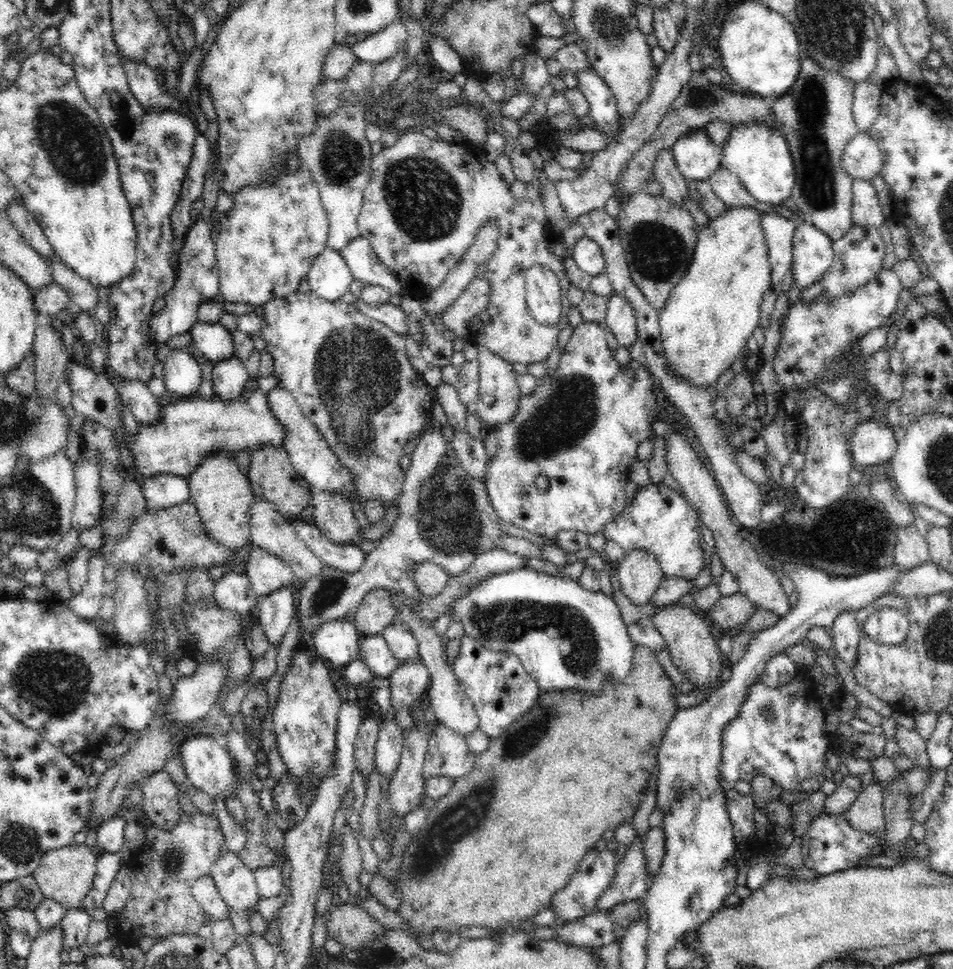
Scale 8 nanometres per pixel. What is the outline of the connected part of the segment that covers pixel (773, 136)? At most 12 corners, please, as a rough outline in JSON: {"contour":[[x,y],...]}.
{"contour":[[762,123],[733,125],[721,166],[758,202],[790,197],[787,140]]}

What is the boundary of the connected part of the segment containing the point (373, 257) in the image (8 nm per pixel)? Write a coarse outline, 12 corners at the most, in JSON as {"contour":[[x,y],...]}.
{"contour":[[366,237],[341,250],[354,279],[403,295],[403,282],[382,264]]}

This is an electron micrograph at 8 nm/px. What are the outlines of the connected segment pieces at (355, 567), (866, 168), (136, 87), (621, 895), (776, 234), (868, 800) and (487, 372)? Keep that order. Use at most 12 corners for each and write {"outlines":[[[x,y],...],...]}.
{"outlines":[[[290,524],[298,537],[326,563],[346,574],[362,568],[360,546],[336,544],[315,524]],[[868,131],[847,144],[841,165],[853,179],[872,181],[882,151]],[[121,58],[134,97],[152,113],[178,110],[144,62]],[[636,836],[595,912],[643,899],[651,874]],[[776,211],[762,217],[772,286],[791,270],[794,220]],[[862,788],[845,810],[852,828],[886,836],[884,792]],[[486,347],[479,364],[476,412],[498,427],[524,396],[512,363]]]}

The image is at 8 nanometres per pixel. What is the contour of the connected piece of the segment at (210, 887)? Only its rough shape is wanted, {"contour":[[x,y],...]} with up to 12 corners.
{"contour":[[211,874],[196,880],[191,892],[210,922],[229,918]]}

